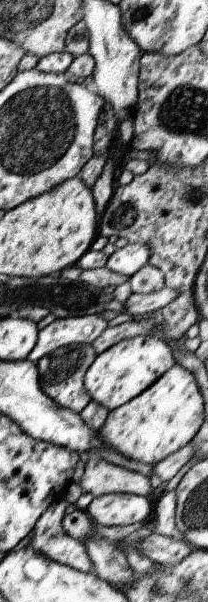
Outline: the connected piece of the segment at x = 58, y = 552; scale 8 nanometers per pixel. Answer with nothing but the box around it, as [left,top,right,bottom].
[27,499,93,572]

